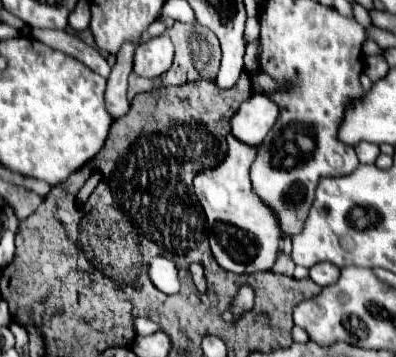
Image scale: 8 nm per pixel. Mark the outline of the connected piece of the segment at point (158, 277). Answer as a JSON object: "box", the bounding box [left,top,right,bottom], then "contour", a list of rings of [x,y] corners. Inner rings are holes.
{"box":[150,256,180,294],"contour":[[[156,256],[150,262],[150,280],[154,286],[164,294],[178,294],[180,282],[178,282],[178,270],[172,260],[164,256]]]}

